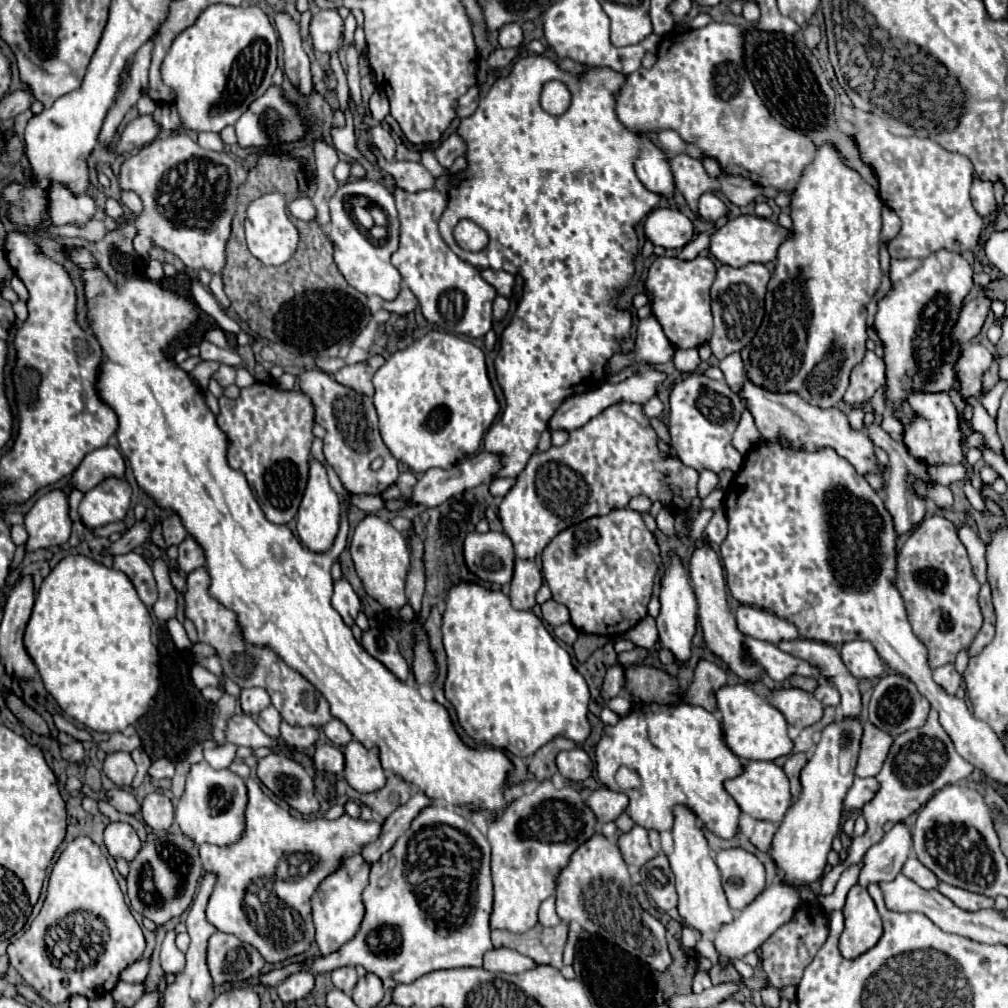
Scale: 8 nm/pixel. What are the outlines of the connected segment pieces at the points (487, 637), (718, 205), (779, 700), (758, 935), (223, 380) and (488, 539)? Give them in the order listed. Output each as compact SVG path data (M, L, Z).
M476 582L454 584L446 598L442 636L448 658L448 678L444 692L456 708L458 720L466 734L522 758L532 756L540 746L558 734L578 744L588 738L588 684L580 672L574 670L570 654L550 636L534 612L514 610L510 598L500 590L486 590Z
M706 192L706 194L700 196L698 212L702 214L704 220L708 220L708 222L716 222L718 218L728 216L728 214L730 214L730 208L728 208L728 204L726 204L720 196L716 196L714 192Z
M798 688L774 690L770 702L784 714L788 724L796 728L812 726L824 716L824 704L816 700L810 692Z
M778 882L772 888L766 888L752 904L748 904L736 918L732 924L722 926L716 936L714 936L714 948L718 952L718 962L722 968L732 966L734 960L744 958L748 952L756 952L782 924L790 922L796 908L800 906L800 898L798 898L798 888L794 886L786 886L782 882Z
M222 364L222 366L218 368L218 372L214 374L214 378L216 378L216 382L218 382L222 388L226 388L226 386L234 384L234 380L236 380L236 368Z
M472 532L464 540L466 566L482 580L506 584L514 574L514 546L504 532Z

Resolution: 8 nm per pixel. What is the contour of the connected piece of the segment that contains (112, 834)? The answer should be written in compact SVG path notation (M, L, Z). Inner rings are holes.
M110 822L104 830L104 844L114 858L126 858L128 862L142 846L136 830L126 822Z

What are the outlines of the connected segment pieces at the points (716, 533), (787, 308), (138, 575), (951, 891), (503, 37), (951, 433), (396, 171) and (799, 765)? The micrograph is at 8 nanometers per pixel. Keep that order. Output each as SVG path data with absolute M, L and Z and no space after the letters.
M714 514L710 524L706 526L706 536L712 544L722 544L728 534L728 520L724 514Z
M824 144L822 148L818 148L818 154L814 158L814 162L810 166L806 166L800 184L796 186L796 196L792 198L792 236L788 240L784 240L778 248L778 262L776 262L776 270L772 280L768 282L768 292L766 292L766 314L762 320L760 330L756 332L754 340L740 352L742 354L742 362L744 362L744 372L746 376L750 376L750 380L754 380L754 384L762 384L762 388L770 388L770 392L798 392L798 396L806 396L806 400L810 400L810 404L818 404L818 408L834 408L846 388L848 388L848 378L850 378L850 370L864 358L866 352L866 306L872 300L874 292L880 286L880 264L878 264L878 248L880 248L880 228L882 228L882 218L880 218L880 210L882 210L882 200L878 198L878 192L868 186L858 172L850 170L842 158L836 154L836 150L828 144Z
M136 552L114 556L112 562L114 562L116 570L124 572L132 580L132 584L134 584L140 600L148 608L152 608L154 602L158 600L158 588L156 588L156 580L152 576L150 564L140 554L136 554Z
M940 882L938 890L940 890L944 896L948 896L956 906L960 906L960 908L964 908L964 910L970 910L970 912L982 910L982 908L992 908L992 906L994 906L994 900L992 900L992 898L980 896L980 894L974 894L974 892L966 892L966 890L962 890L962 888L954 888L954 886L950 886L950 884L942 884L942 882Z
M506 24L506 26L500 30L498 42L500 42L502 48L520 48L522 42L524 42L522 28L520 28L518 24Z
M910 394L908 404L914 412L914 420L904 432L904 444L908 450L928 466L934 464L958 464L964 462L964 436L962 436L962 416L956 410L948 394Z
M372 148L372 150L378 156L380 168L394 176L398 188L402 188L406 192L420 192L420 190L434 188L436 180L422 164L418 164L418 162L396 162L396 160L394 162L386 162L376 148Z
M792 754L788 760L786 760L786 764L784 764L784 772L786 772L786 776L790 778L790 784L792 784L792 796L794 798L798 798L800 794L802 794L802 786L800 786L800 780L798 780L798 776L800 776L800 772L802 772L802 768L808 764L808 758L806 758L806 754Z

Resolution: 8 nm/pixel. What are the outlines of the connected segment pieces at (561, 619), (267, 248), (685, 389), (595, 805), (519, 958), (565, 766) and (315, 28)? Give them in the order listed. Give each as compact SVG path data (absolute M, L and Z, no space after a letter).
M548 600L542 604L542 616L544 620L550 624L550 626L562 626L566 622L570 622L570 612L566 606L554 602L554 600Z
M270 192L270 194L264 194L264 196L256 198L248 206L244 228L246 228L248 250L266 266L284 264L286 260L290 260L294 256L294 252L298 248L300 234L286 214L286 196L282 196L280 192Z
M692 372L688 378L674 384L670 392L668 428L672 436L672 448L680 462L698 472L712 470L720 474L722 470L732 470L734 474L738 474L744 464L744 454L740 454L732 446L732 434L738 426L742 412L742 402L726 382L716 382L710 380L706 374Z
M602 786L590 792L586 804L590 804L590 810L594 812L594 816L598 816L598 822L606 824L610 820L616 820L624 812L624 808L628 806L628 796L624 792L614 792Z
M504 947L492 949L484 956L484 968L490 972L520 973L532 966L534 962L530 958Z
M582 748L558 752L556 766L570 782L584 782L592 774L592 760Z
M334 8L320 10L318 14L312 16L310 36L314 42L314 50L318 52L332 54L332 52L340 52L342 48L346 48L344 20Z

